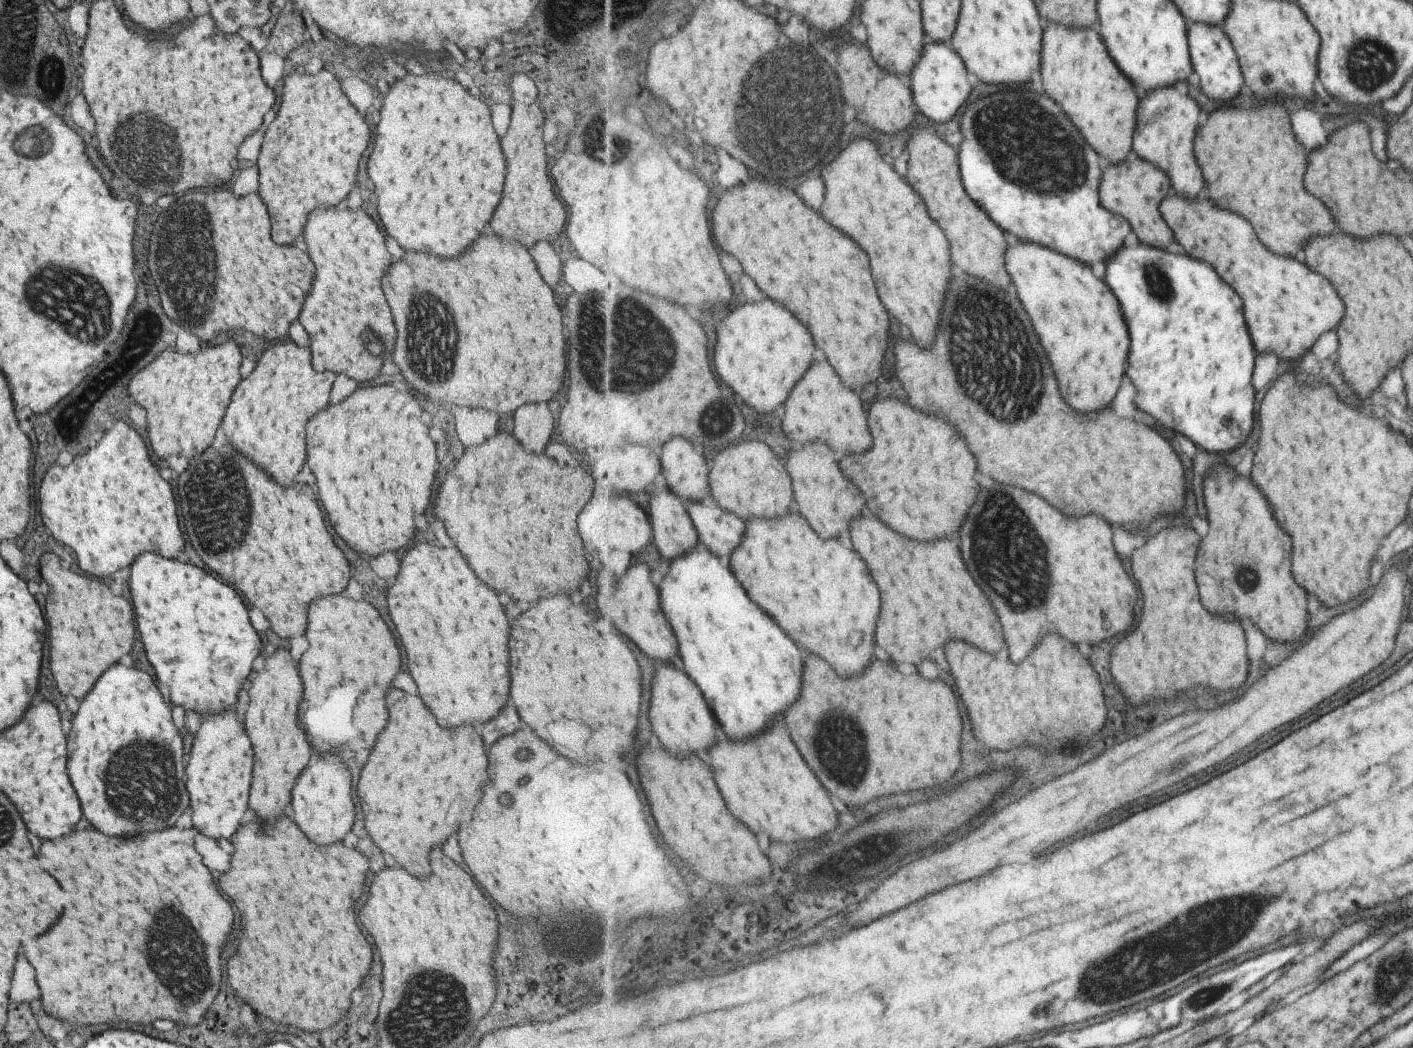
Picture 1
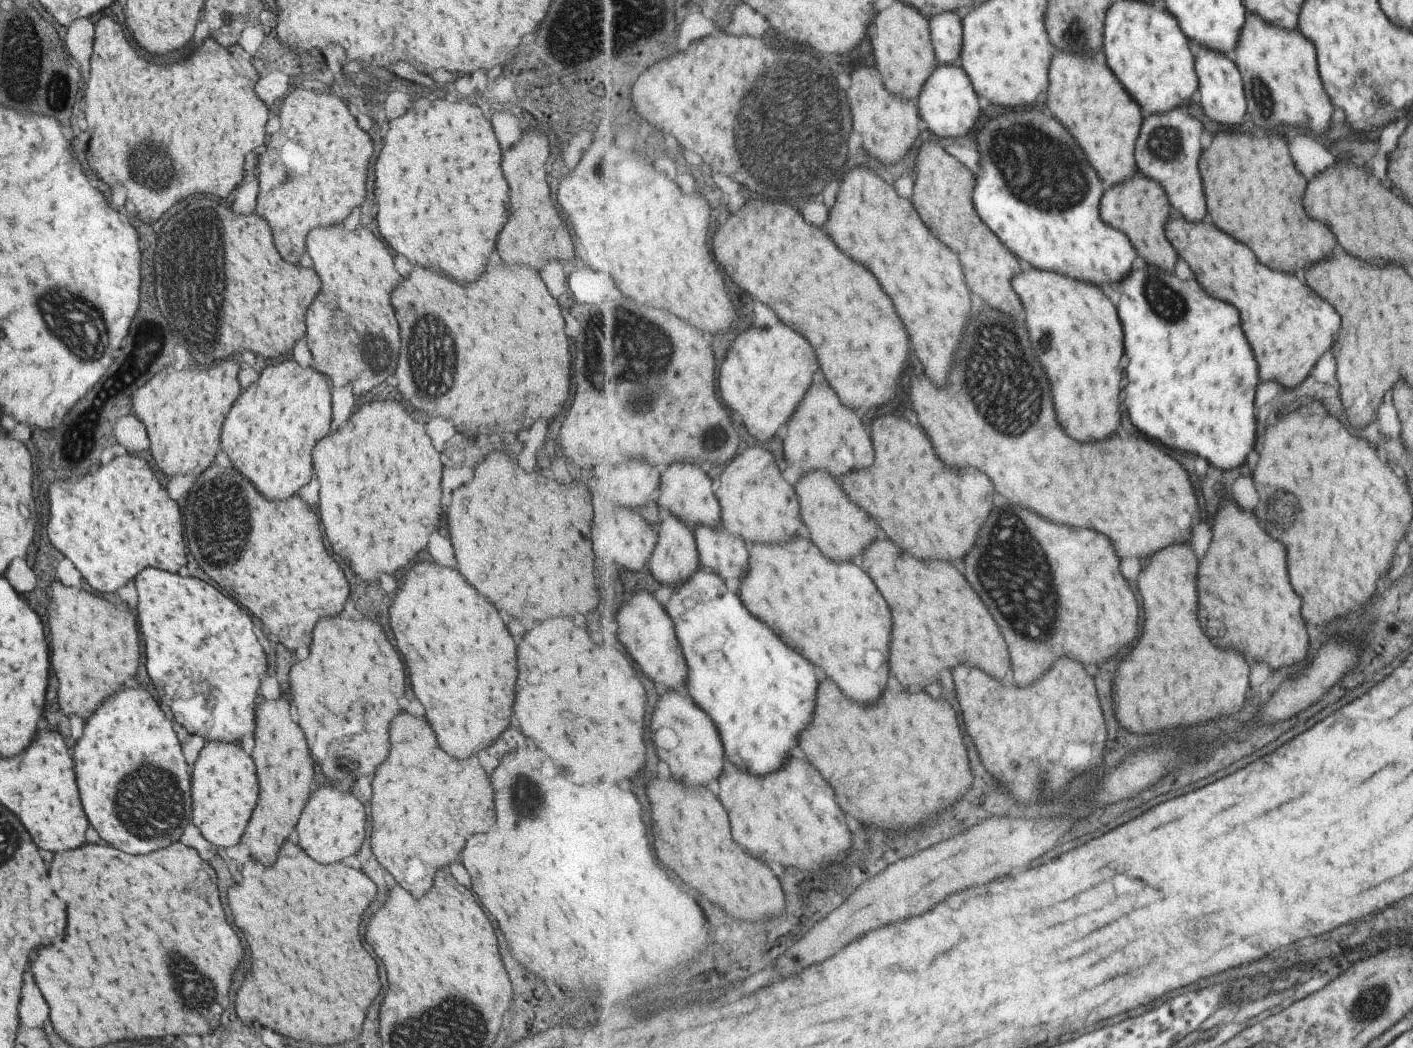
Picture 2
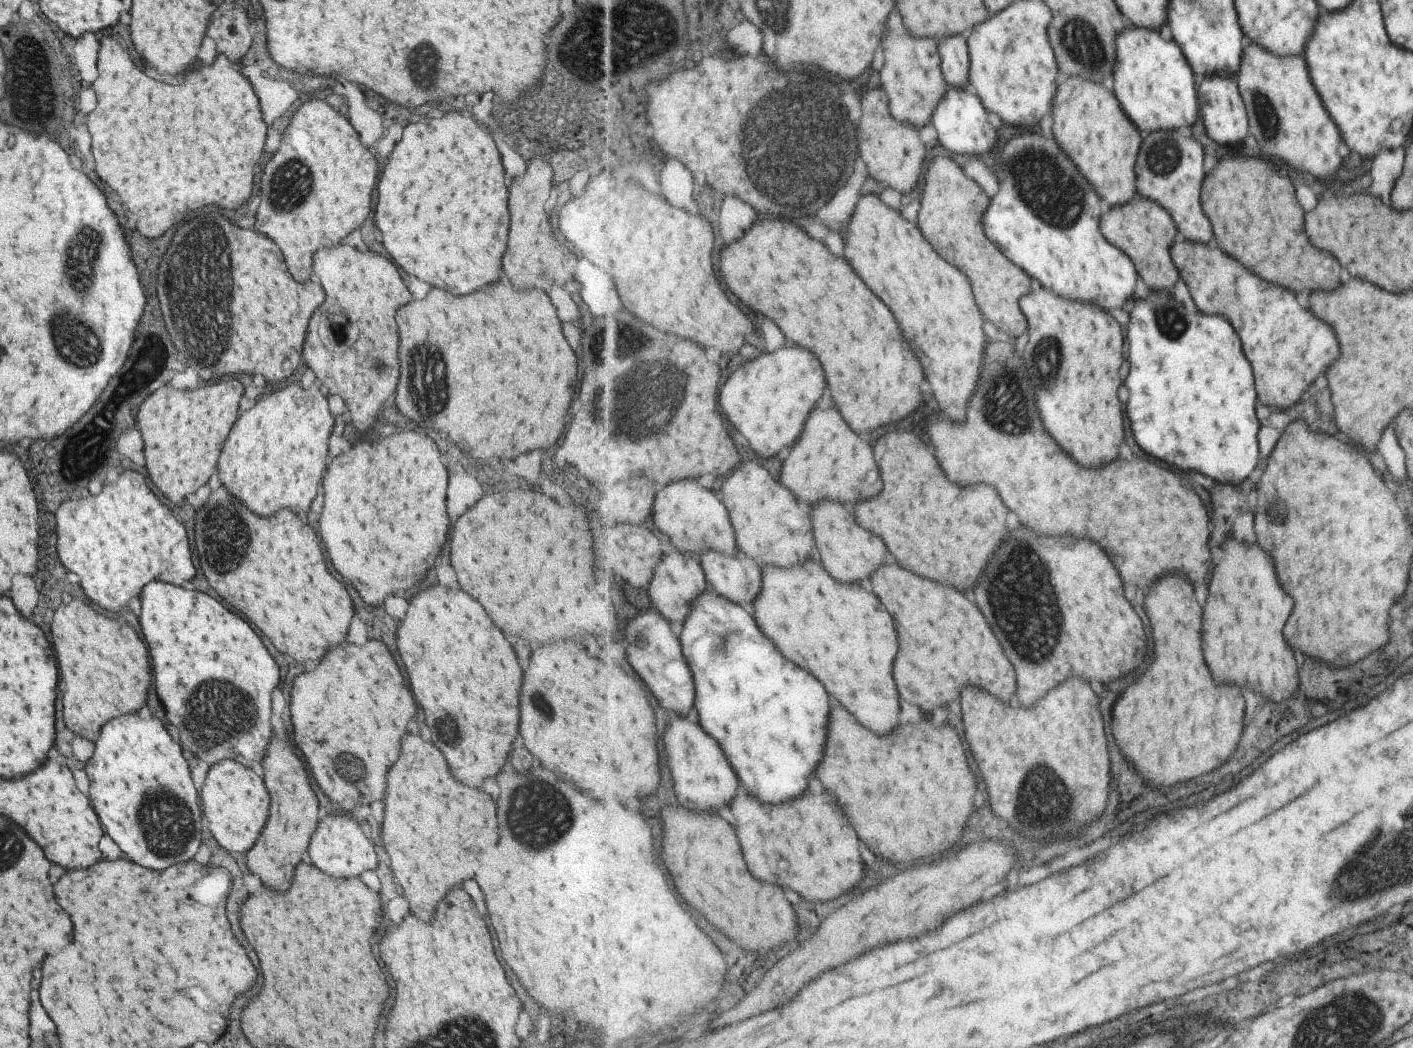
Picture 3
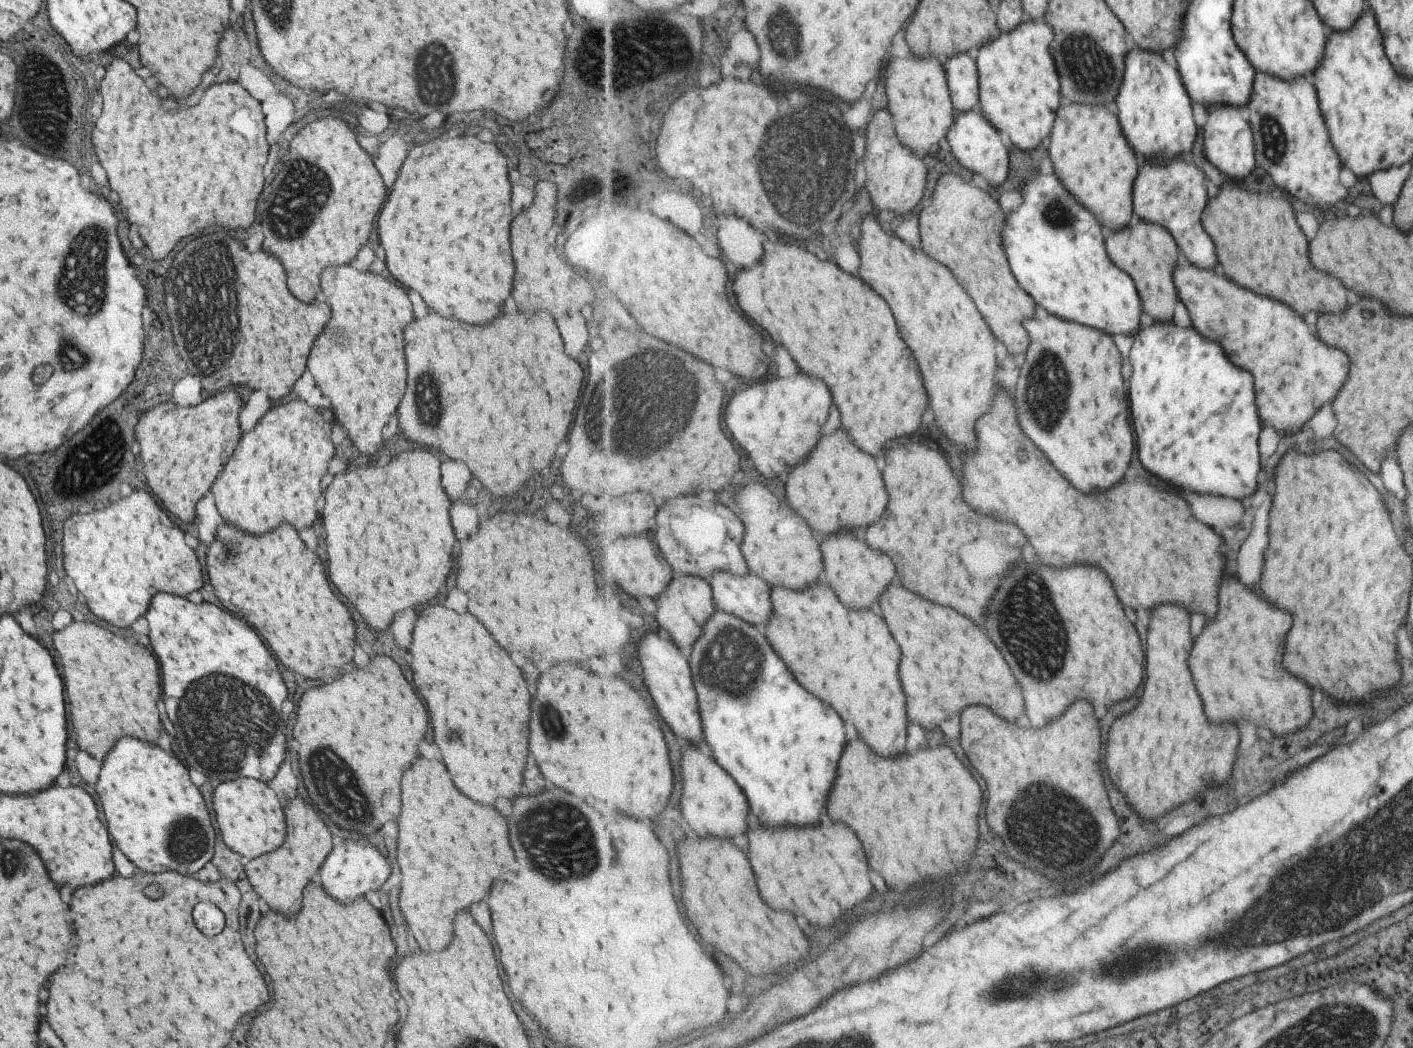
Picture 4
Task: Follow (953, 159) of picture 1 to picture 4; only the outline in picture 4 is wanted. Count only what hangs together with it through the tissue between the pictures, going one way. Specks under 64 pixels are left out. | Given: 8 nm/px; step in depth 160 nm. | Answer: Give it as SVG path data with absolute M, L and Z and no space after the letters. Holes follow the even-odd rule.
M945 173L937 181L937 185L933 192L932 202L923 208L921 214L921 234L923 234L923 248L925 252L929 252L929 256L933 256L935 260L939 260L945 266L951 266L951 270L955 274L959 274L959 280L963 280L963 288L967 288L967 292L971 292L971 296L975 296L975 304L979 304L979 310L983 312L989 328L995 332L995 336L1007 344L1007 348L1011 344L1017 346L1017 352L1023 350L1023 354L1027 354L1029 350L1029 334L1025 330L1025 320L1033 318L1037 312L1037 304L1033 300L1033 296L1021 284L1018 277L1010 265L1010 260L1004 247L1002 240L1002 232L1006 228L1005 212L1001 210L999 202L989 192L985 192L975 186L971 186L969 182L965 182L965 178L955 173Z

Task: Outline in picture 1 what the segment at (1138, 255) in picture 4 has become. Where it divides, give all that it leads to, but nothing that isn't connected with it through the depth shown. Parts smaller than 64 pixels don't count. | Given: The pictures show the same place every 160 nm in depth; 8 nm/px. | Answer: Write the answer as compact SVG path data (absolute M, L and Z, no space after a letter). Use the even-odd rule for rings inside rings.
M1134 150L1123 163L1105 169L1101 186L1103 206L1113 214L1127 219L1132 226L1133 238L1155 248L1165 250L1173 242L1174 232L1163 218L1162 202L1172 193L1170 177L1163 169L1143 160Z

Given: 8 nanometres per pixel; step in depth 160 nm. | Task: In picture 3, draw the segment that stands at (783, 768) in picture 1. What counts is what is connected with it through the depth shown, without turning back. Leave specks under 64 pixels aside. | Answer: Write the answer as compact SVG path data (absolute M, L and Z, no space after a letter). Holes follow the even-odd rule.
M745 788L737 795L731 805L731 812L736 816L733 825L738 832L747 864L757 880L791 888L805 900L827 902L841 898L865 878L859 836L833 794L827 796L808 791L802 798L780 805L768 805L745 792ZM765 852L769 852L767 862L783 864L781 872L765 870Z

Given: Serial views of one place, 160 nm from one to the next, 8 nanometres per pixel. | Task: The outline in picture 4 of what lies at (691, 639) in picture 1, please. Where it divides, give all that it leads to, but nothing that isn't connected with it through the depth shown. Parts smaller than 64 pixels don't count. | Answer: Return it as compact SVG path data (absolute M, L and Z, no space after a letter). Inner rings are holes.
M717 609L705 628L703 636L688 651L688 657L699 692L705 738L715 758L735 776L735 782L750 800L752 814L763 827L781 829L819 824L827 806L827 794L833 790L837 778L837 764L847 746L845 722L839 720L839 714L829 704L795 680L767 638L751 623Z

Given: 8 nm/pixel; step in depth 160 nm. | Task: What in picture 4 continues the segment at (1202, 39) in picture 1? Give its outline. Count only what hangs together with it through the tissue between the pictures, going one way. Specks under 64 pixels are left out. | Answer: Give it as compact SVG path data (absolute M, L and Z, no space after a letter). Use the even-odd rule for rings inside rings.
M1225 104L1206 108L1207 121L1204 125L1203 138L1206 158L1225 176L1231 176L1235 180L1245 180L1253 174L1257 168L1255 164L1255 140L1253 130L1249 120L1243 116L1243 110L1239 108L1229 108Z

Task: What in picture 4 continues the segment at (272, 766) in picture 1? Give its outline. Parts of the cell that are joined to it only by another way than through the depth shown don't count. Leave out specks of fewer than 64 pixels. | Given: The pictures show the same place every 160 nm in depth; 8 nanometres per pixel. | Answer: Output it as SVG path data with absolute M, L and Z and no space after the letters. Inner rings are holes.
M299 798L290 800L288 805L283 807L283 814L285 824L287 824L286 839L283 841L283 844L272 853L267 853L248 861L244 865L244 873L248 878L249 884L253 886L253 890L265 900L265 904L271 910L279 912L285 918L293 918L299 912L299 908L301 908L301 890L311 882L313 874L319 870L323 860L328 857L333 845L331 844L331 834L323 820L319 817L319 814L311 806L303 804Z

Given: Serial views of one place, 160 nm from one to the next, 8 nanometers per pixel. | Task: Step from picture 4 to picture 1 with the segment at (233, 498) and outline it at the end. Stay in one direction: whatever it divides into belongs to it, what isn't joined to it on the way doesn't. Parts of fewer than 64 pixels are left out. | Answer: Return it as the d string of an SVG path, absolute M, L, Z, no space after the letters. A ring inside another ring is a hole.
M279 342L263 352L257 360L255 370L237 384L231 402L225 410L221 420L221 428L229 444L251 464L261 468L269 478L273 478L279 486L289 488L303 466L305 460L305 422L321 412L329 402L329 388L335 380L336 374L332 372L317 372L310 361L310 354L303 347L298 347L293 342Z

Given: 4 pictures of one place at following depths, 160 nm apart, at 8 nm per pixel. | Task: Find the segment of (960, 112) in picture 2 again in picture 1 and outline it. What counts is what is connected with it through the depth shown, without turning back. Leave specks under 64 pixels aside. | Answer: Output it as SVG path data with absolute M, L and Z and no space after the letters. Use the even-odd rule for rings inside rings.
M929 40L924 55L918 62L918 66L914 68L908 83L913 88L917 109L939 125L947 124L955 118L961 106L969 100L974 86L966 61L954 47L947 43L935 43Z

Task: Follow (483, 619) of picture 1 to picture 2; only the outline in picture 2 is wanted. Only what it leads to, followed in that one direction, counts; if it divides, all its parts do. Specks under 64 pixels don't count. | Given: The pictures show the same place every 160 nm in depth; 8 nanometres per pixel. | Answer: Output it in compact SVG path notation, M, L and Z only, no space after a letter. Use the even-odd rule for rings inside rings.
M423 562L405 574L405 584L389 608L389 626L395 646L405 662L409 686L419 704L425 708L425 720L435 732L443 752L453 758L467 758L495 742L511 722L509 718L517 676L515 644L511 644L511 636L507 636L497 610L469 584L465 584L457 572Z

